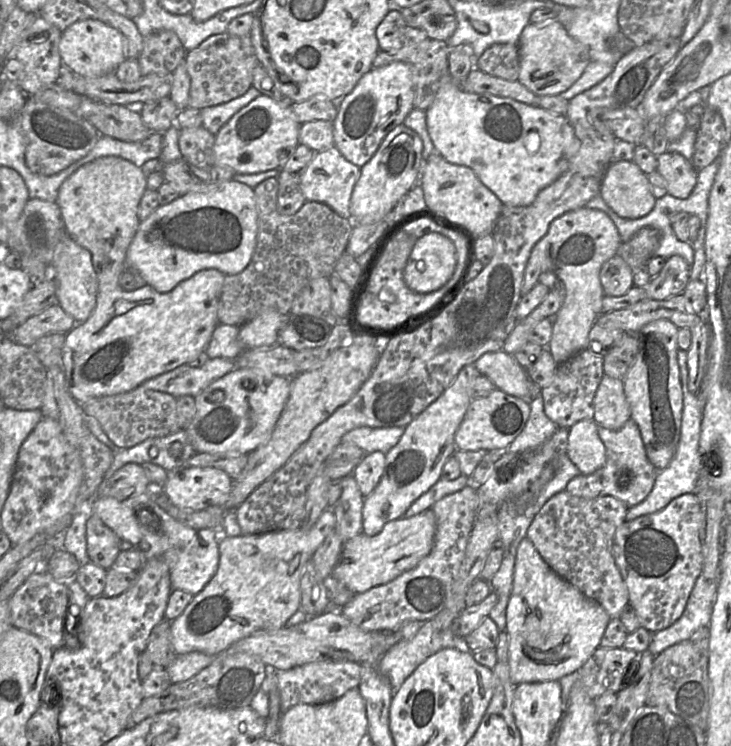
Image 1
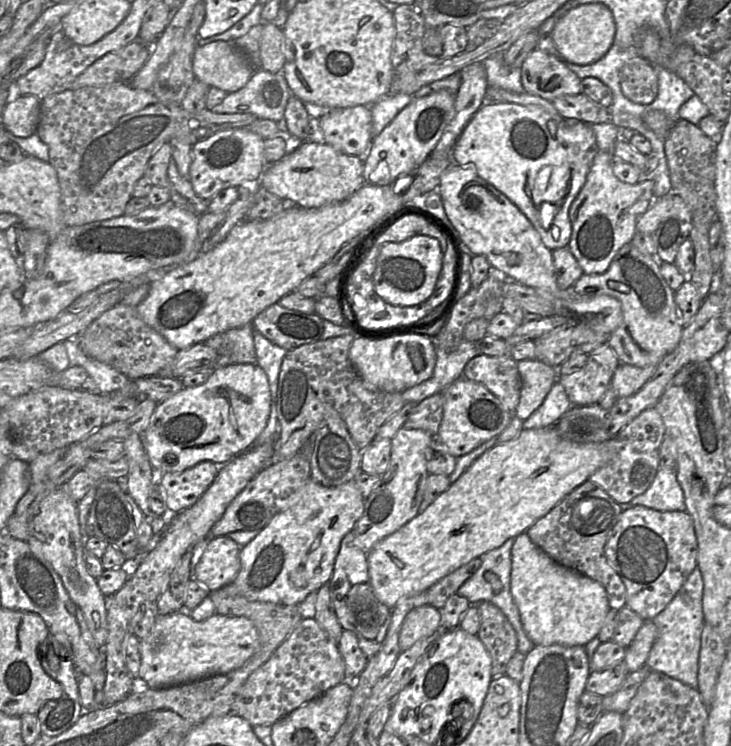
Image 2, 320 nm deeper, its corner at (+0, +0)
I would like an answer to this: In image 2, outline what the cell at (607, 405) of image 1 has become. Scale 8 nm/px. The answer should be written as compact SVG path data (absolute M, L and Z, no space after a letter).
M620 363L614 371L610 386L618 398L636 393L655 372L656 366L638 367Z

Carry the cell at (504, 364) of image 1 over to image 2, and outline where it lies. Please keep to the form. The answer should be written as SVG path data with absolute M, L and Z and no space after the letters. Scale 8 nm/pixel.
M537 360L517 362L521 378L520 397L514 416L524 421L540 407L556 381L554 369Z

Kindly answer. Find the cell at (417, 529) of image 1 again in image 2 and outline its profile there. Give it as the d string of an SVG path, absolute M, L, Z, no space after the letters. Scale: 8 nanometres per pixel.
M553 426L523 429L514 439L495 444L479 456L424 512L376 543L367 553L368 575L377 599L392 610L401 598L426 592L472 559L526 532L609 460L610 451L603 442L565 440Z

